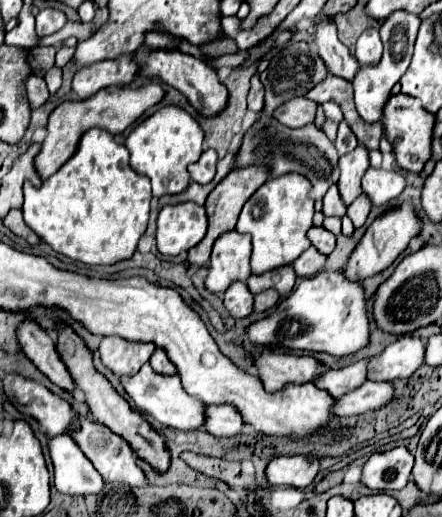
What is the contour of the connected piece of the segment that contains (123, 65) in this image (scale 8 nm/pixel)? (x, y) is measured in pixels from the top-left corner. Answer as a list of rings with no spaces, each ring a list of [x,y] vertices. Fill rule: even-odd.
[[[122,55],[120,59],[106,59],[90,67],[94,69],[80,67],[72,79],[72,93],[78,99],[88,99],[104,87],[130,85],[138,73],[138,65],[130,55]]]

